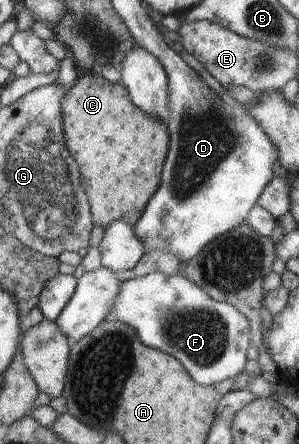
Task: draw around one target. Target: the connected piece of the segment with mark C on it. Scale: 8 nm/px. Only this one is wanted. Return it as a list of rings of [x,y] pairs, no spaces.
[[[99,72],[80,74],[74,86],[65,93],[61,104],[65,146],[79,164],[81,184],[87,192],[94,226],[106,229],[112,222],[123,220],[134,226],[147,202],[157,192],[166,154],[170,148],[170,131],[157,116],[147,116],[131,104],[129,93],[120,83],[111,84]]]

